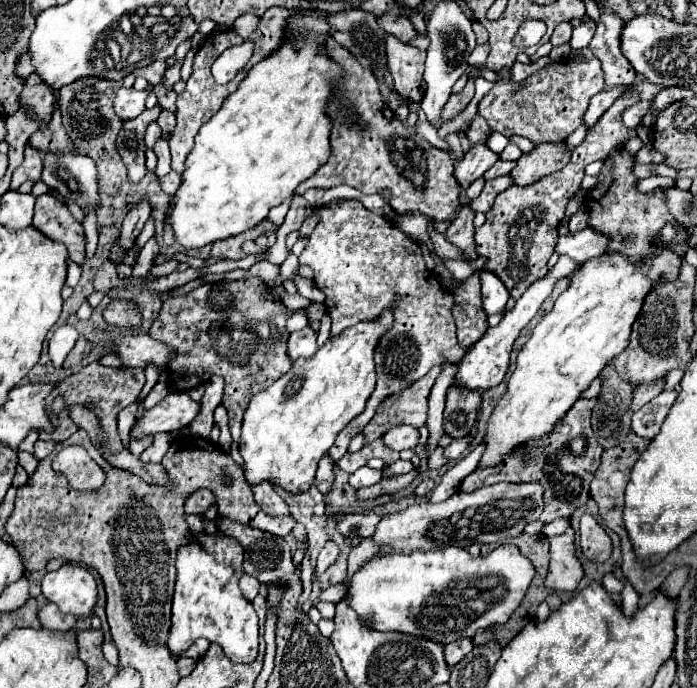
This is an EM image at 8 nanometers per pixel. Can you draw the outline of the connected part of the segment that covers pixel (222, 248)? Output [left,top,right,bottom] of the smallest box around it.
[214,235,246,259]

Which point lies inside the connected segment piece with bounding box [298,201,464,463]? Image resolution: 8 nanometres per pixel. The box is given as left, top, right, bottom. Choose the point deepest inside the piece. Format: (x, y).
(360, 260)

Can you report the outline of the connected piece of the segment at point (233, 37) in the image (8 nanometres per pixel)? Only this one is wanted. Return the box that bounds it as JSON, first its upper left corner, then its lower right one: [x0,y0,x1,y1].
[170,31,242,177]

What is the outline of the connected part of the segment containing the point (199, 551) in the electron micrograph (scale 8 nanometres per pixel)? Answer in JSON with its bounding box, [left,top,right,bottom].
[168,531,258,661]

